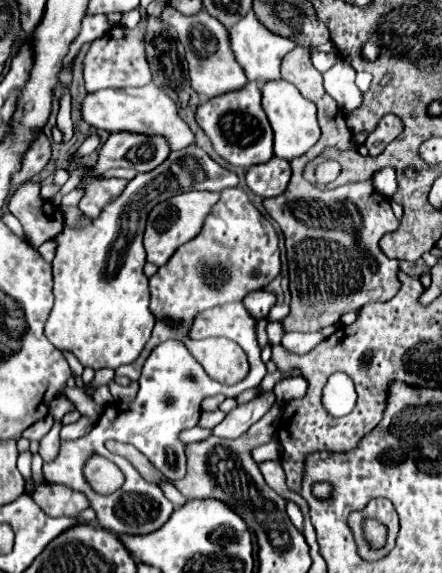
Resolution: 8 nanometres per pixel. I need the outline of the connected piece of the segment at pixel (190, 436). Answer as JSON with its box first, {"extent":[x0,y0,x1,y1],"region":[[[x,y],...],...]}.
{"extent":[182,427,212,443],"region":[[[194,427],[194,429],[182,433],[182,439],[186,443],[198,443],[198,441],[208,439],[208,437],[212,437],[212,431],[210,429],[204,429],[204,427]]]}

